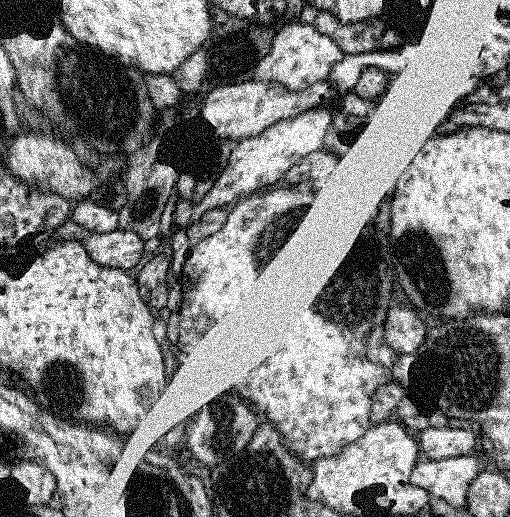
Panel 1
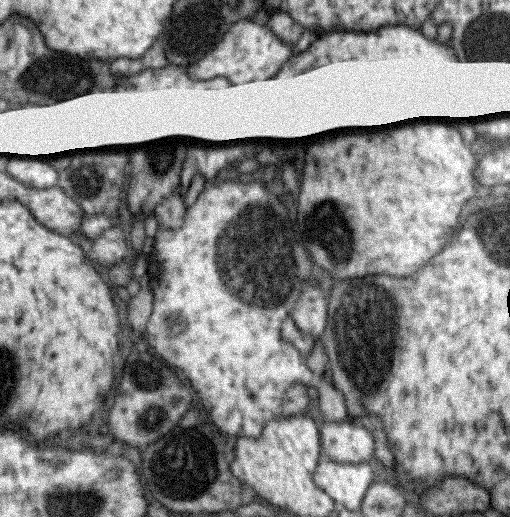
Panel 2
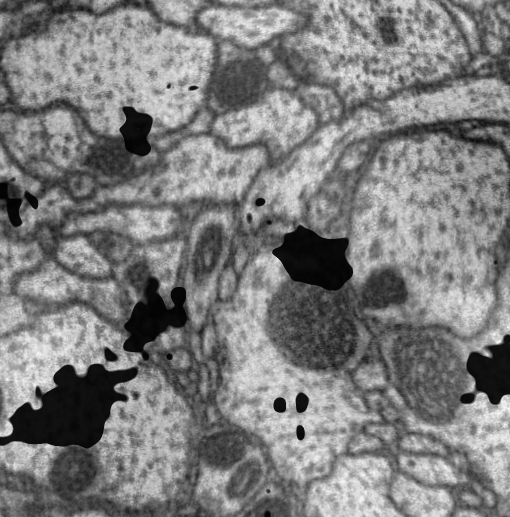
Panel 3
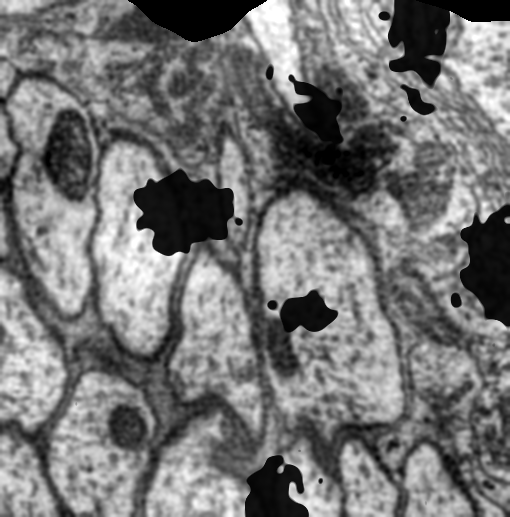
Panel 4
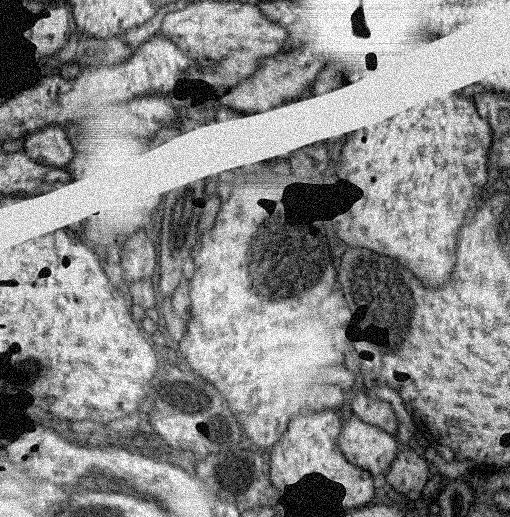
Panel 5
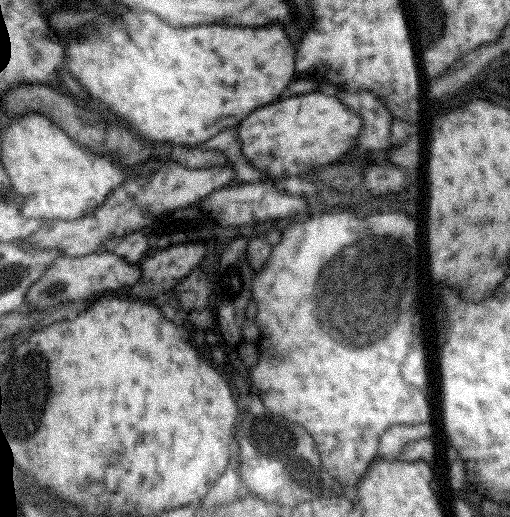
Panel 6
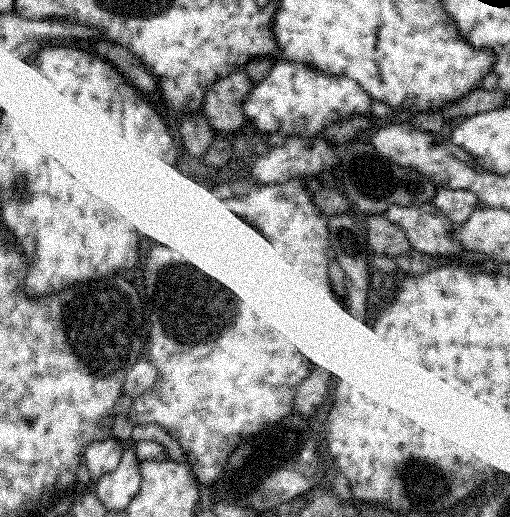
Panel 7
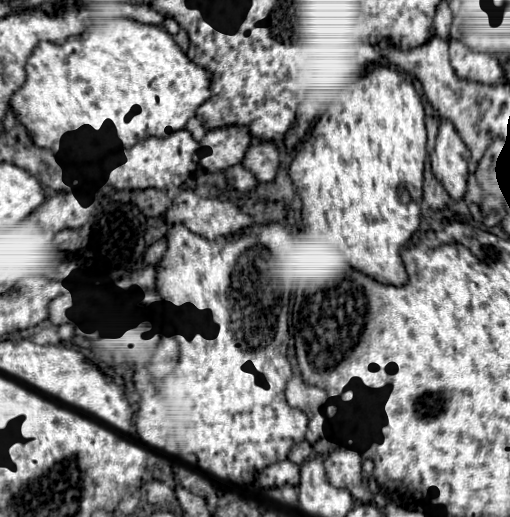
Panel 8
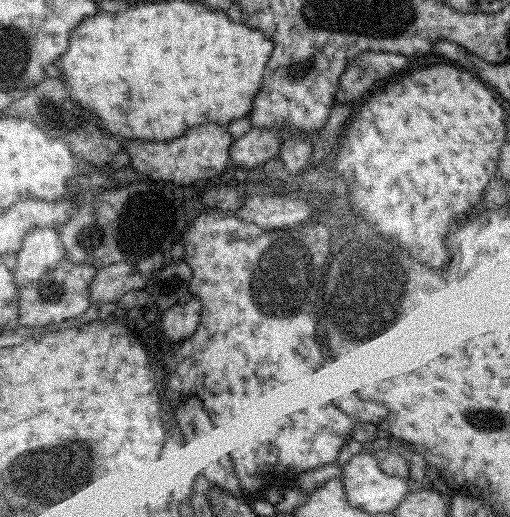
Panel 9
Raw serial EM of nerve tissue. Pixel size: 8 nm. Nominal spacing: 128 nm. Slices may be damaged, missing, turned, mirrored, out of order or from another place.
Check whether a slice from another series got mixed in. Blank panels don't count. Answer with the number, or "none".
4

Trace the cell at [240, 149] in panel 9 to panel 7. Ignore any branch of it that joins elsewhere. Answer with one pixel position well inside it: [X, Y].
[223, 102]

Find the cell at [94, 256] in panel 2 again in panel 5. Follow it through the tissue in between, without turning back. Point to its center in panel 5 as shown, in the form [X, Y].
[138, 258]

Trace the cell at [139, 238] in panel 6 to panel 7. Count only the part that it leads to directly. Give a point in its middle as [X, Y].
[456, 203]

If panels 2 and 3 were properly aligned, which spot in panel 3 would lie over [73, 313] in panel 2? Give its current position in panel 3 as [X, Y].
[142, 412]

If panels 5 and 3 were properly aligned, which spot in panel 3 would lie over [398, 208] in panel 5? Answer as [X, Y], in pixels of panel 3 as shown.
[423, 246]

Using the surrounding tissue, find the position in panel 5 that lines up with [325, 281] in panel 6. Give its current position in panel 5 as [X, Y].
[256, 239]

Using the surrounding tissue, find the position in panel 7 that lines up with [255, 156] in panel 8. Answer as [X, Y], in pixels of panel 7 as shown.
[213, 126]

